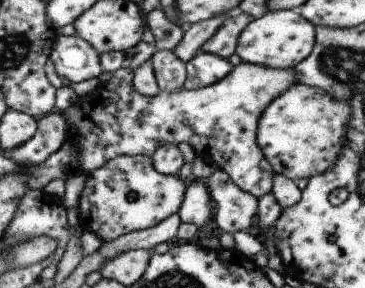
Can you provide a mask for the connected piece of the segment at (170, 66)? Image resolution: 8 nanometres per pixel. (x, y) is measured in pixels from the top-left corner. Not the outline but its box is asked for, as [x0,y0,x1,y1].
[151,49,187,92]

